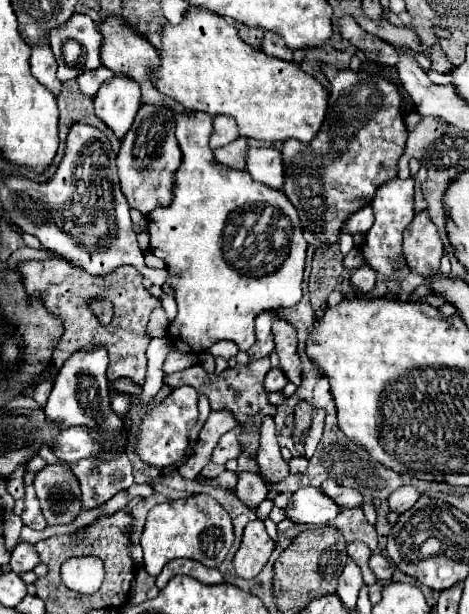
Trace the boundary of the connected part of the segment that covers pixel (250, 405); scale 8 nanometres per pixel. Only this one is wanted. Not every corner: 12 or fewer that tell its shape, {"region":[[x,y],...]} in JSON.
{"region":[[269,358],[207,374],[169,374],[169,388],[193,386],[211,410],[229,410],[243,432],[241,454],[255,460]]}

